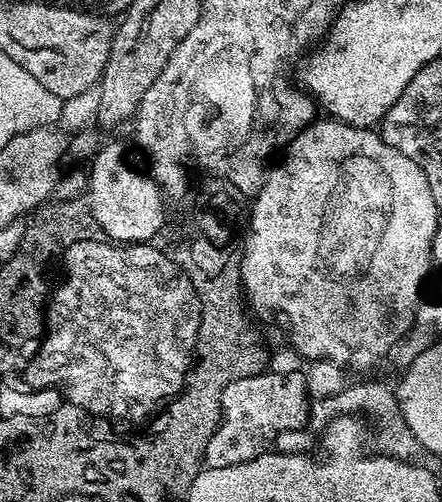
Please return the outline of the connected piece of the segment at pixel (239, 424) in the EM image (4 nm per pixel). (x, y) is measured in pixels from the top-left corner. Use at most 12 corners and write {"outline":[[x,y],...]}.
{"outline":[[301,369],[232,380],[208,440],[209,468],[267,453],[242,442],[222,458],[222,438],[300,430],[312,399]]}

